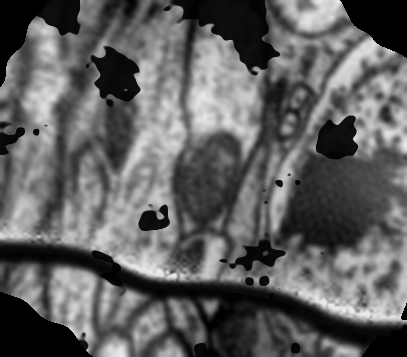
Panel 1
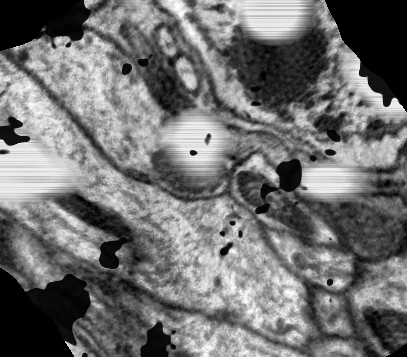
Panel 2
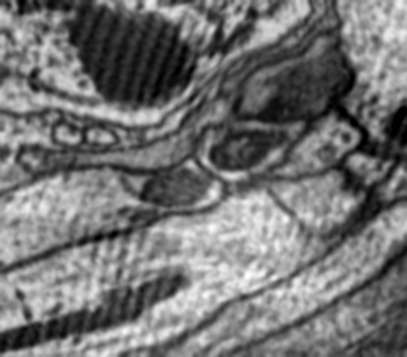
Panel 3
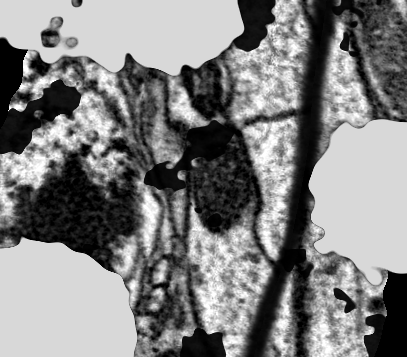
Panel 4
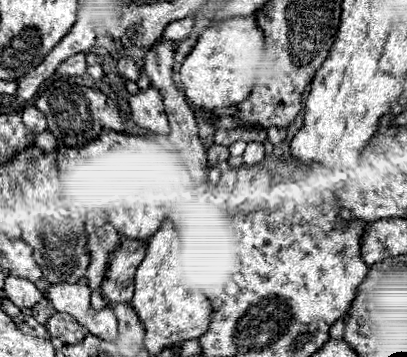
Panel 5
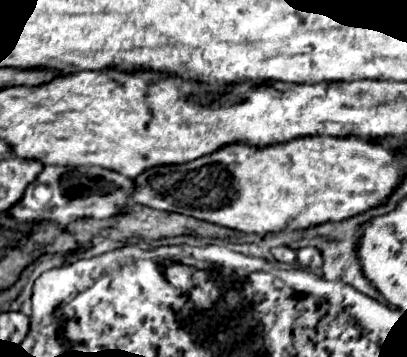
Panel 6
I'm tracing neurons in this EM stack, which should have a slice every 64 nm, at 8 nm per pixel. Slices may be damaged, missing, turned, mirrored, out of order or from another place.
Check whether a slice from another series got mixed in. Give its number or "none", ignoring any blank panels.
5

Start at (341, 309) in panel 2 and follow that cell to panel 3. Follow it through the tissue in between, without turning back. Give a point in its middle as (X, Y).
(368, 171)

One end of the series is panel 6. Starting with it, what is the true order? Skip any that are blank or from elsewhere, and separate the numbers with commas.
6, 4, 1, 2, 3

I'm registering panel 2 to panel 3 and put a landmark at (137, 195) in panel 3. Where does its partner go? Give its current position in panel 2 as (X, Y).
(153, 152)

